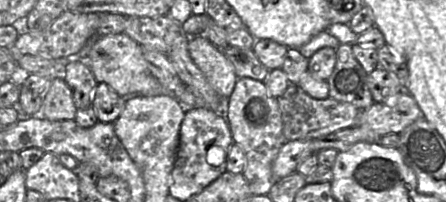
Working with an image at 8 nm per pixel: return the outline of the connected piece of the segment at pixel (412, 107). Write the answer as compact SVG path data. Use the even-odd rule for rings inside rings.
M405 90L389 102L374 102L371 107L360 110L357 126L369 128L378 136L399 134L422 117L423 113L415 99Z

